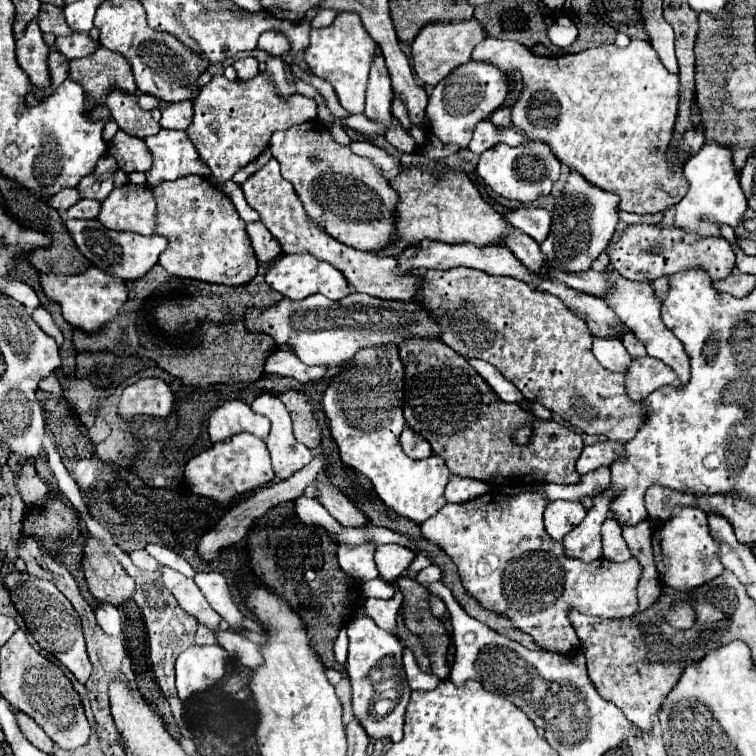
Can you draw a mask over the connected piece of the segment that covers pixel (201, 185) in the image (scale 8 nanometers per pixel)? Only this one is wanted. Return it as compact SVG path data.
M184 176L152 188L156 200L154 234L168 240L158 264L172 276L210 284L246 286L258 274L258 260L246 234L246 222L238 216L232 200L204 176Z

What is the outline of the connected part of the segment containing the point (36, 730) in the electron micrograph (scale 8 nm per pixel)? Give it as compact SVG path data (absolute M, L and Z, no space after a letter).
M12 706L12 710L14 710L14 714L16 714L16 722L18 722L18 728L22 730L22 734L26 736L26 740L30 742L30 744L34 744L36 748L40 748L42 752L48 752L48 754L52 754L52 748L54 748L54 742L44 734L44 730L32 720L32 718L28 718L24 712L20 712L20 710L16 710L14 706Z

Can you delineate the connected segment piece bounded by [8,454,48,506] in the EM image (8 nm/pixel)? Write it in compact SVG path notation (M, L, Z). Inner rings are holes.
M10 454L8 464L22 464L22 466L14 468L14 472L16 472L16 484L20 488L22 500L26 504L30 504L30 506L44 504L46 494L48 494L48 486L40 480L40 476L36 474L34 466L26 458L20 458L16 454Z

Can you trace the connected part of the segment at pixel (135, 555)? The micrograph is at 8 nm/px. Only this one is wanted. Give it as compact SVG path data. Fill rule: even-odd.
M134 550L134 552L130 552L130 558L132 558L132 562L138 566L138 568L146 568L146 570L156 570L158 568L158 562L146 552L146 550Z

